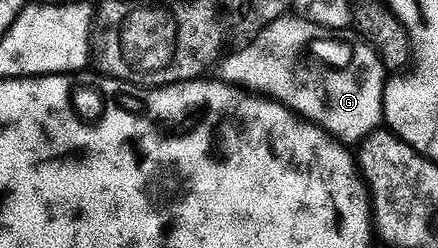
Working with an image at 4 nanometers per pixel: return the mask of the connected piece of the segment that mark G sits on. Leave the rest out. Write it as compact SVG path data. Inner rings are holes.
M293 16L281 17L274 25L256 34L246 49L231 54L229 58L226 56L219 65L220 80L226 86L241 91L253 89L265 97L273 93L282 95L285 97L286 110L295 105L296 115L309 125L324 131L342 146L356 146L382 128L385 120L387 68L372 44L361 43L365 45L357 45L354 49L341 41L332 45L325 41L326 30L304 16ZM333 63L345 65L345 69ZM328 66L331 75L327 81L323 81L323 91L319 89L317 93L307 89L307 81L315 75L315 67Z

